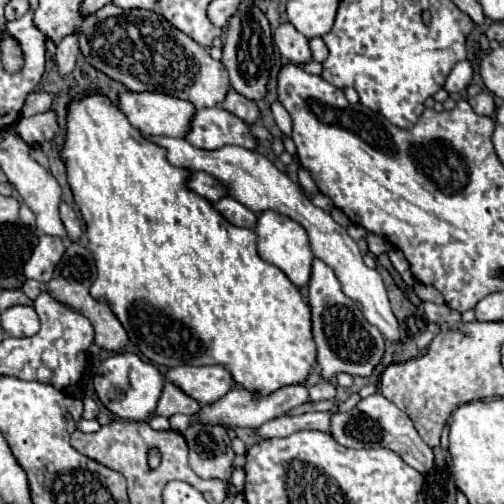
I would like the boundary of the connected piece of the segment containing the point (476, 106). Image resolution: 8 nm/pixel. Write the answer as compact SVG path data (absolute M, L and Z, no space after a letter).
M483 91L475 97L469 97L469 105L473 107L473 111L477 115L485 115L491 117L495 113L495 105L493 105L493 95L483 95Z

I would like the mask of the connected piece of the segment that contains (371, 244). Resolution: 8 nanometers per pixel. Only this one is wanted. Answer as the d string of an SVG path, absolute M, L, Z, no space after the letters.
M373 233L367 235L367 247L373 255L381 255L381 253L387 253L391 249L391 245L385 241L385 237L373 235Z

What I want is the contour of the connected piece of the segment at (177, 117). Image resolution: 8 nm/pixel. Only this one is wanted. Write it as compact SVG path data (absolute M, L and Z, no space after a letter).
M121 93L119 107L127 115L129 123L137 127L143 135L163 135L163 137L185 137L189 133L189 121L193 121L193 113L197 111L193 103L163 95L163 93Z

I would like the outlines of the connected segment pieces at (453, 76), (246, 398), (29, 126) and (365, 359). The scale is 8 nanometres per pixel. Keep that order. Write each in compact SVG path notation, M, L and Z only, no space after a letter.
M461 61L453 67L453 71L449 73L447 81L445 81L445 91L447 93L461 93L467 89L469 81L473 77L473 61Z
M285 385L285 387L281 387L281 389L277 389L269 395L247 391L243 387L235 387L223 399L219 399L219 401L207 405L207 407L201 407L199 421L201 423L211 423L211 425L231 425L231 427L251 427L251 429L255 429L255 427L261 427L265 421L283 417L285 413L289 413L297 405L305 403L307 397L309 397L309 393L307 393L305 385Z
M53 111L35 115L35 117L21 117L15 123L15 131L21 135L23 141L31 145L39 145L43 141L49 141L57 133L57 119Z
M321 259L313 261L313 275L309 283L309 307L311 307L311 323L313 323L313 341L317 345L317 369L323 379L333 379L339 373L347 373L351 377L371 377L373 369L381 363L385 355L385 339L383 335L365 321L363 313L345 297L341 291L341 283L329 265Z

